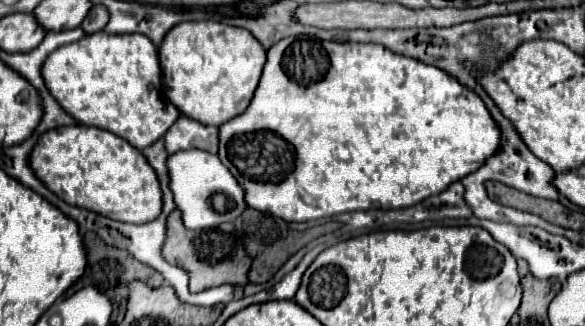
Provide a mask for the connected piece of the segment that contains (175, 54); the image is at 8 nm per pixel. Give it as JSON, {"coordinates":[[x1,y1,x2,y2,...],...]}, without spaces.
{"coordinates":[[216,21,176,25,176,29,162,41,158,53,168,99,182,115,204,125,222,125,242,115,266,63,264,47,248,29]]}

